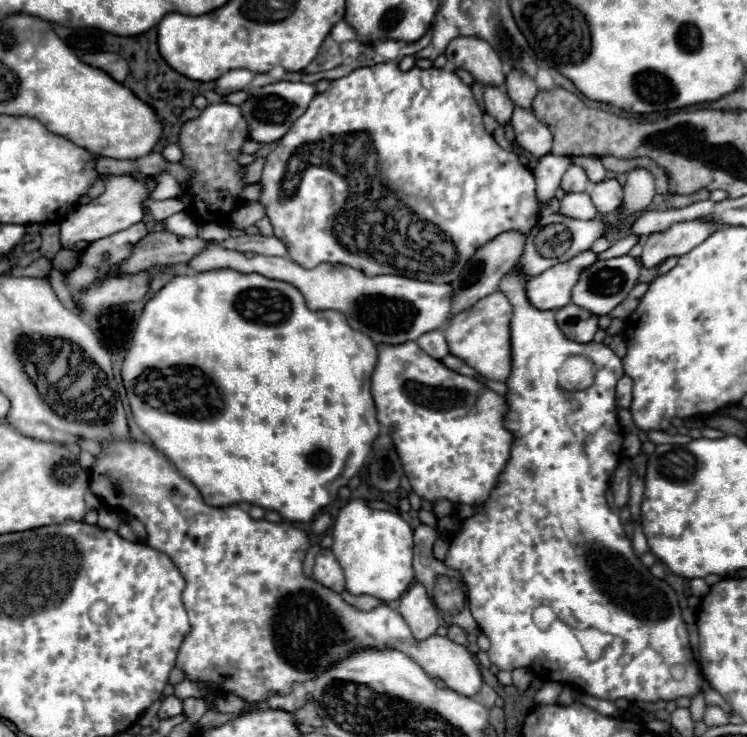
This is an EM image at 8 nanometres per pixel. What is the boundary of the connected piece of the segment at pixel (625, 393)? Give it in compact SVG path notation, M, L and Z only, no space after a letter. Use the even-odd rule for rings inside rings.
M622 376L618 386L616 386L616 402L622 408L630 408L632 404L632 378L630 376Z

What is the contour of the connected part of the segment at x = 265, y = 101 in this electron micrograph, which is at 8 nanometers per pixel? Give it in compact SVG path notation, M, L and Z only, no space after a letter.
M274 82L274 84L266 84L262 88L250 88L248 90L248 98L242 102L242 116L248 124L248 136L254 142L262 142L262 144L270 144L280 140L288 128L294 124L294 120L298 120L310 100L316 96L316 86L314 84L306 84L306 82Z

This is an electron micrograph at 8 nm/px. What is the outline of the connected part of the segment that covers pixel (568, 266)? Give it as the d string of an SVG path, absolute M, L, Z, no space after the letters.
M586 250L530 278L526 284L528 300L540 310L558 310L566 306L570 302L572 288L580 280L582 270L590 268L596 260L598 256L592 250Z

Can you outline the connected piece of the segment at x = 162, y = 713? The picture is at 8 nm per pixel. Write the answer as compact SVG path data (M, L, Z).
M172 694L172 696L166 696L166 698L162 700L162 706L160 706L160 710L158 710L158 716L160 716L160 718L168 718L168 716L182 714L182 710L184 710L182 700Z

